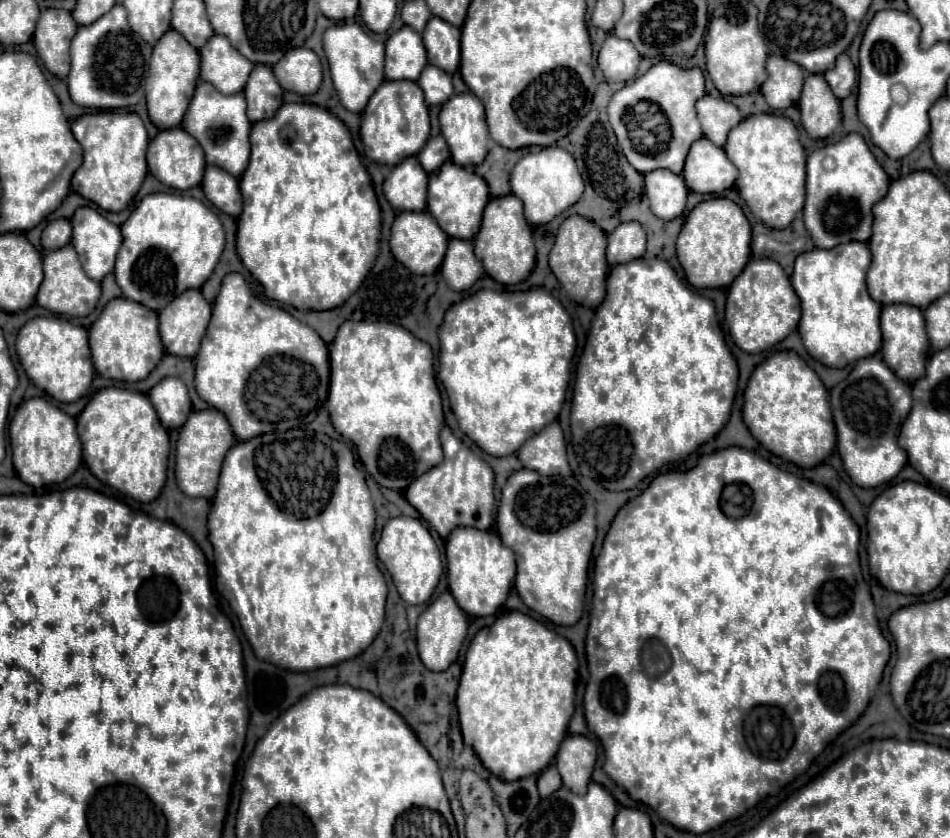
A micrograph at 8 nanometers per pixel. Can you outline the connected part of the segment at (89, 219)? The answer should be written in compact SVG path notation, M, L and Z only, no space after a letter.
M89 206L77 208L71 218L71 224L71 244L79 254L85 274L101 282L103 276L113 272L115 266L115 256L121 242L119 226L111 224L107 218L103 218L97 210Z

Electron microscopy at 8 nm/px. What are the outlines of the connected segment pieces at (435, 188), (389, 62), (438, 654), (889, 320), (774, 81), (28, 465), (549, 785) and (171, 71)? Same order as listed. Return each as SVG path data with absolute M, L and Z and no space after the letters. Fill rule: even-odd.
M447 160L435 174L429 174L429 192L427 192L427 210L439 222L441 230L451 238L473 240L479 232L483 210L489 202L489 188L481 176L463 166L455 166Z
M403 26L385 44L385 78L387 80L417 80L427 64L427 52L421 36Z
M445 590L419 616L419 622L417 622L417 650L419 650L421 662L433 672L447 670L455 662L465 634L467 634L467 614L463 610L459 610L451 592Z
M895 304L895 306L883 306L881 312L881 332L883 332L883 346L881 356L895 370L897 378L903 378L903 382L915 382L915 378L923 376L927 354L929 354L929 342L923 322L923 312L917 306L907 304Z
M769 56L767 72L769 78L761 86L767 104L775 110L785 110L797 104L805 80L803 68L783 56Z
M45 398L25 400L9 422L9 438L13 452L13 466L17 476L35 488L45 484L59 484L67 480L81 464L81 442L75 428L75 418L63 414Z
M549 764L549 766L537 776L537 788L539 788L541 798L547 798L547 796L551 796L555 790L561 788L561 776L559 776L555 764Z
M167 30L167 34L163 34L163 38L153 46L153 56L145 84L149 118L159 130L175 128L181 124L191 94L195 90L197 76L199 76L199 52L179 32Z

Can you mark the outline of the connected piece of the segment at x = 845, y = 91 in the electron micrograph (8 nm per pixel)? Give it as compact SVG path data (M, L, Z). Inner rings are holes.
M841 54L841 56L835 60L833 68L825 70L823 76L827 78L827 84L831 86L833 94L835 94L839 100L843 100L843 98L847 98L847 96L851 94L851 88L853 88L855 80L857 80L857 70L855 70L853 62L849 60L849 56L847 56L847 54Z

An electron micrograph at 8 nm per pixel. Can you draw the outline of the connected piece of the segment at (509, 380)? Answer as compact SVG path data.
M543 288L525 292L479 290L453 304L439 326L439 380L443 382L451 410L465 432L483 452L509 456L547 424L557 420L569 386L569 364L575 354L575 334L567 310Z

